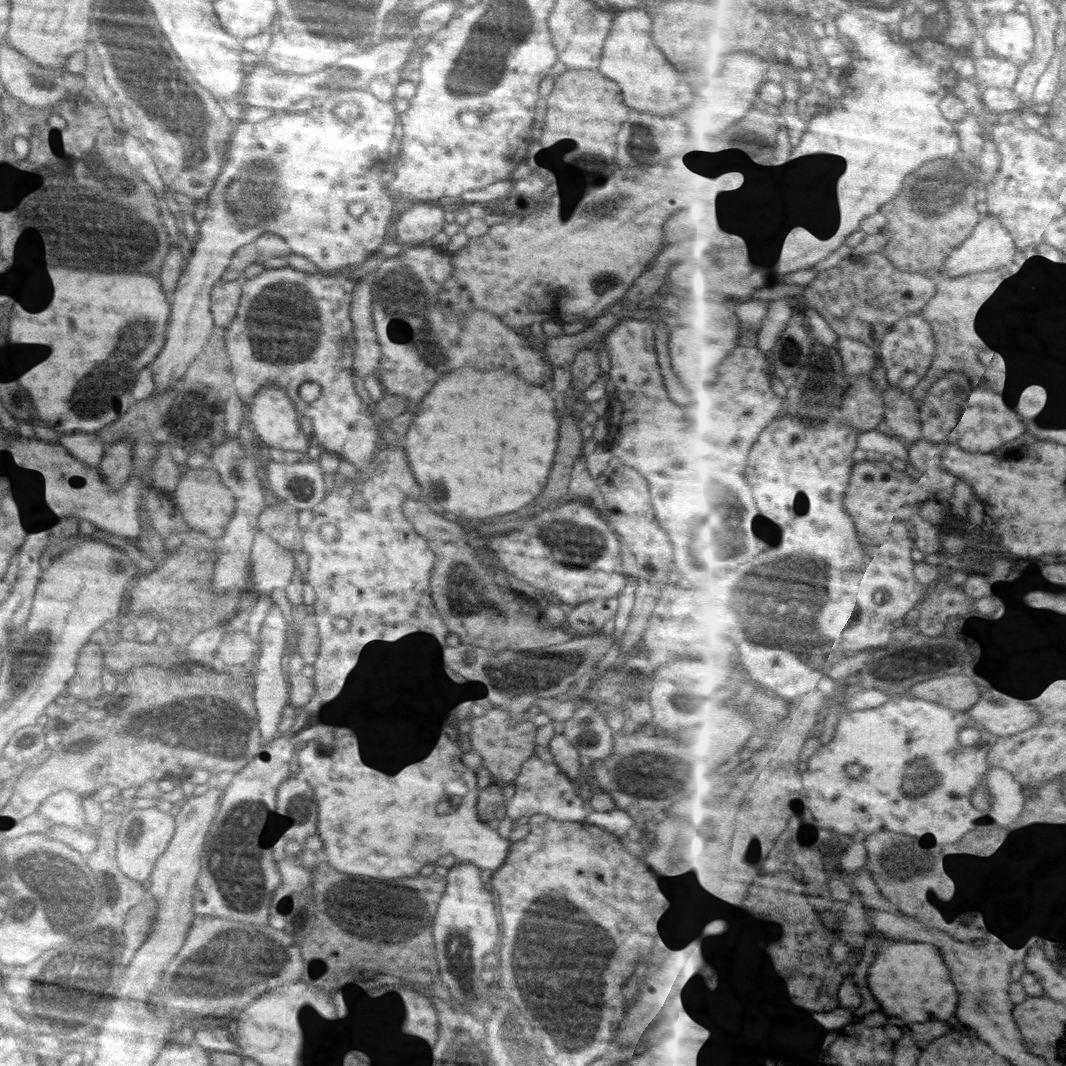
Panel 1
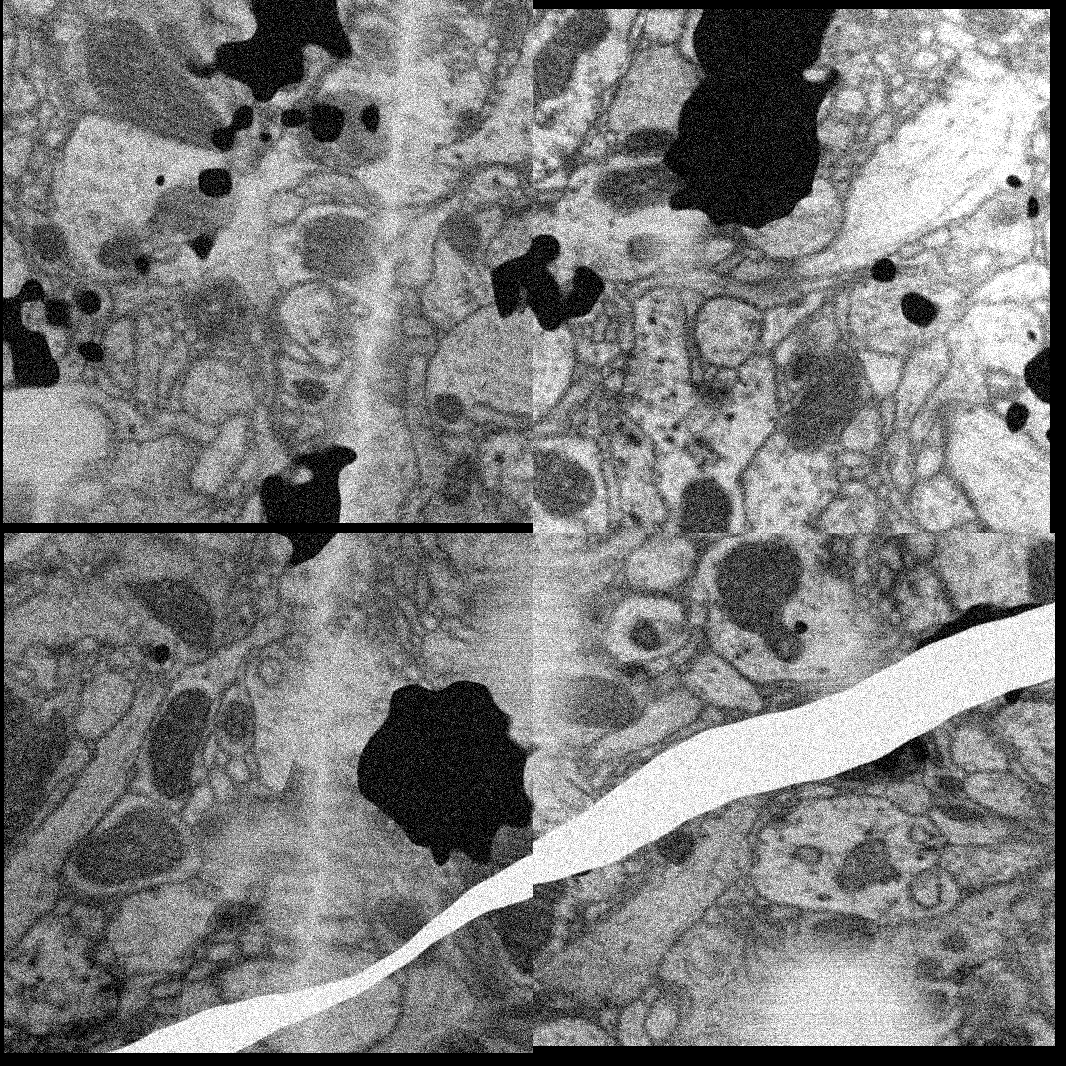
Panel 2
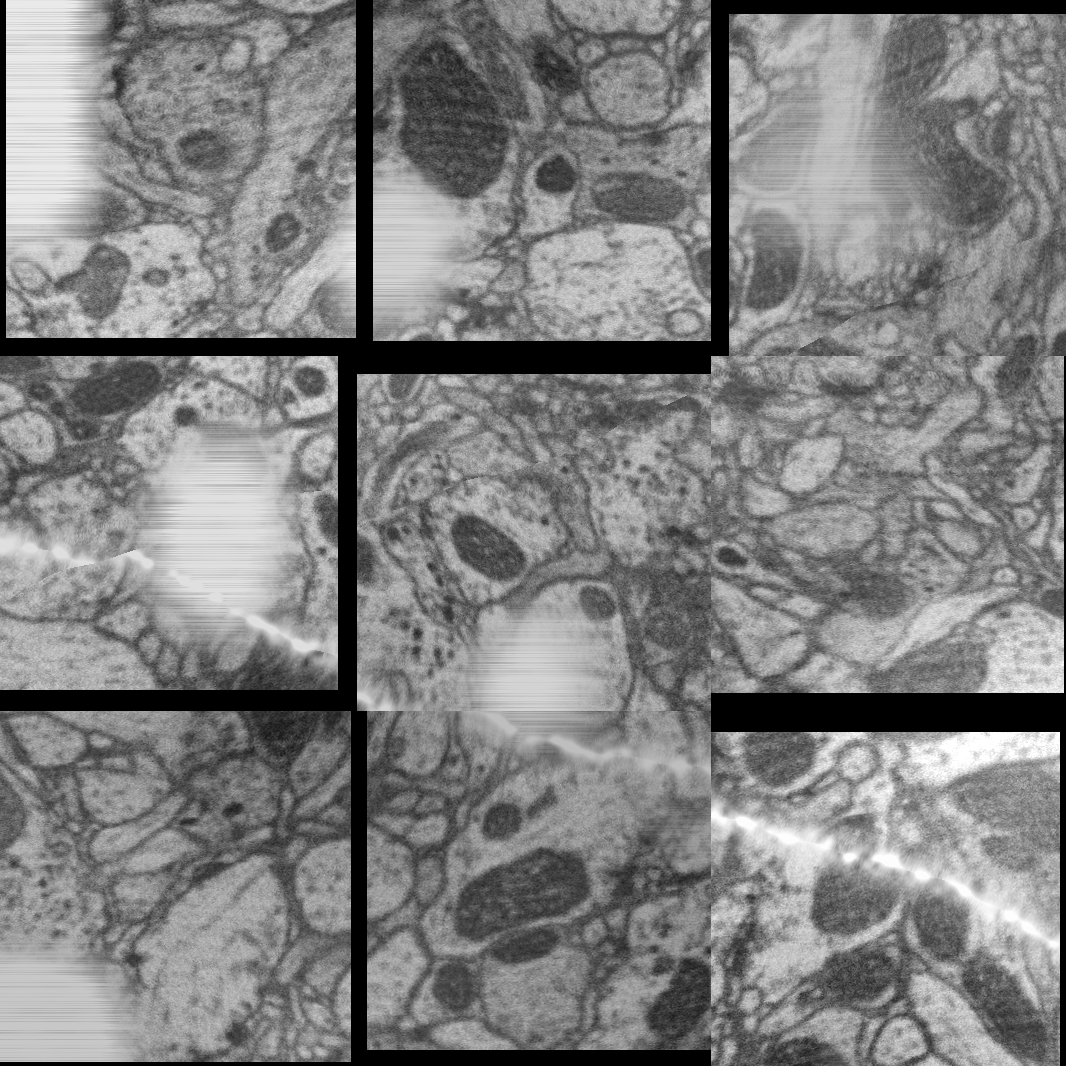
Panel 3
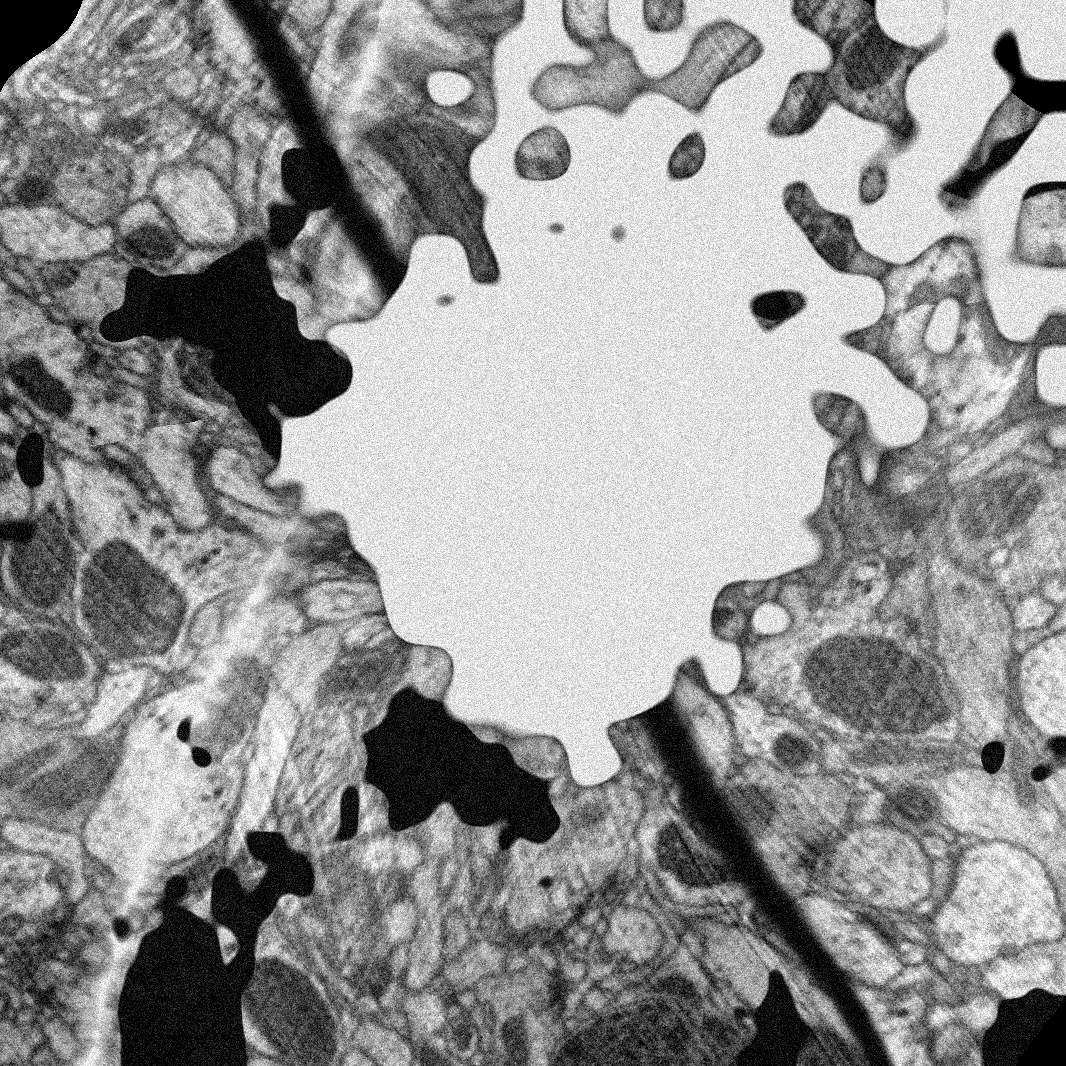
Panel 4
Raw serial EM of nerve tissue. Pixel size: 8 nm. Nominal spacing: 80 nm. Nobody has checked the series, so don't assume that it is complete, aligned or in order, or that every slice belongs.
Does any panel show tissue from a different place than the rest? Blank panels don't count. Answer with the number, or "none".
none

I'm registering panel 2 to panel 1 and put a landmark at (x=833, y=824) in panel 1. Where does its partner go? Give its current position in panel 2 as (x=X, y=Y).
(x=775, y=895)

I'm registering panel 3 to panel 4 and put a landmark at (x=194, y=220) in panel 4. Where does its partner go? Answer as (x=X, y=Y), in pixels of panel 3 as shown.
(x=410, y=964)

